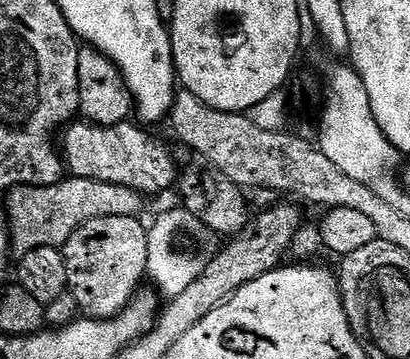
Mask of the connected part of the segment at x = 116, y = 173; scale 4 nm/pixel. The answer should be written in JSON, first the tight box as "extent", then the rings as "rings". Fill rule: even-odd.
{"extent":[60,120,180,196],"rings":[[[75,120],[69,123],[69,125],[67,125],[60,134],[60,153],[62,155],[62,161],[65,169],[75,178],[83,178],[84,180],[100,180],[104,184],[116,184],[117,186],[123,186],[124,188],[132,188],[136,193],[143,196],[149,196],[149,194],[162,194],[165,190],[173,191],[180,173],[180,162],[177,162],[177,160],[174,159],[173,152],[170,151],[160,139],[153,138],[153,136],[146,130],[141,130],[141,128],[146,129],[141,125],[138,125],[139,127],[133,126],[132,123],[133,121],[130,120],[116,124],[115,126],[98,126],[95,122],[88,122],[85,120]]]}

